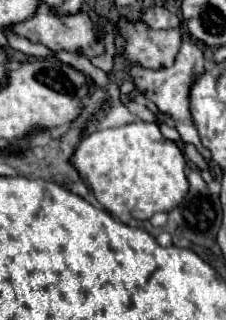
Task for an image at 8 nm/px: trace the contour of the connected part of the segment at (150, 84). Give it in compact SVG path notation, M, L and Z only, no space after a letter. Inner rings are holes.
M182 42L174 66L164 68L164 70L150 70L150 68L142 68L142 66L134 66L134 68L130 68L130 74L134 78L136 88L146 98L150 98L158 106L160 112L168 114L174 120L188 120L190 118L190 86L192 86L194 78L198 78L202 74L202 70L204 70L202 50L194 42Z

